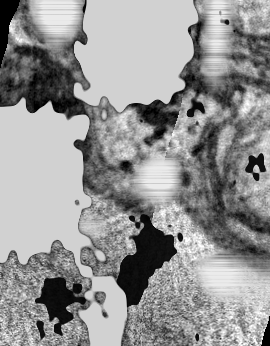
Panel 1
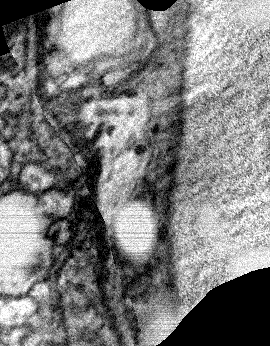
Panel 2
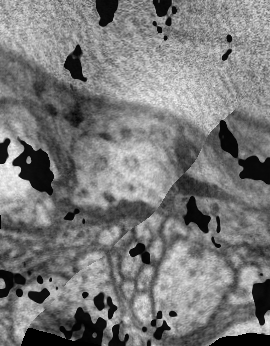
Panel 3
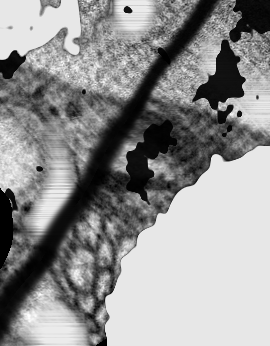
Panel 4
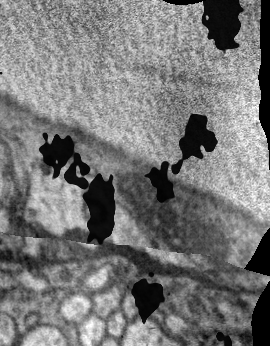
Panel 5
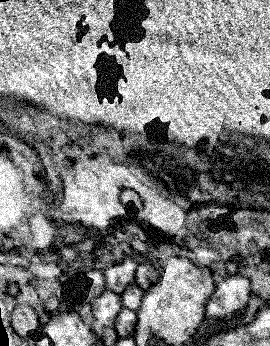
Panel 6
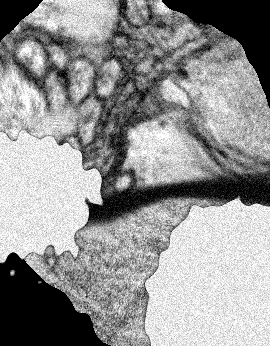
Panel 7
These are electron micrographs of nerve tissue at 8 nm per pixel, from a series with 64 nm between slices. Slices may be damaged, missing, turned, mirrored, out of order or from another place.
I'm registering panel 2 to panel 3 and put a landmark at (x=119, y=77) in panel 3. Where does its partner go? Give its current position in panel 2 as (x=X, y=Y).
(x=212, y=113)

